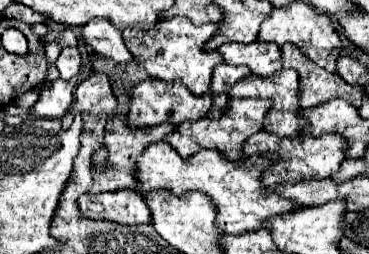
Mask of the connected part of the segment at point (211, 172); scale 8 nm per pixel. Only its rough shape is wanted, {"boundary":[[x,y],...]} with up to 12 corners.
{"boundary":[[165,140],[135,162],[143,194],[199,190],[223,234],[297,208],[263,196],[261,158],[183,160]]}

